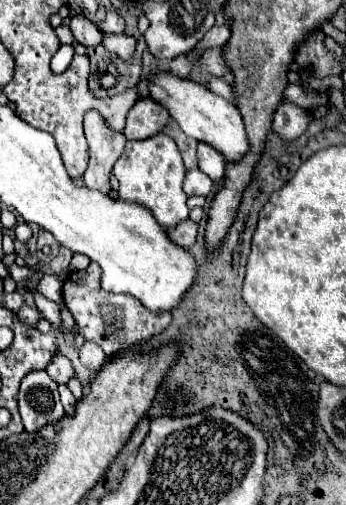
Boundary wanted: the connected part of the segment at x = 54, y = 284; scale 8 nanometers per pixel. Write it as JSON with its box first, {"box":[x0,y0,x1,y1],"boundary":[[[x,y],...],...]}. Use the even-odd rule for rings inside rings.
{"box":[37,274,65,306],"boundary":[[[44,274],[39,282],[37,289],[46,298],[56,302],[59,306],[65,306],[62,294],[63,282],[59,281],[54,275]]]}

